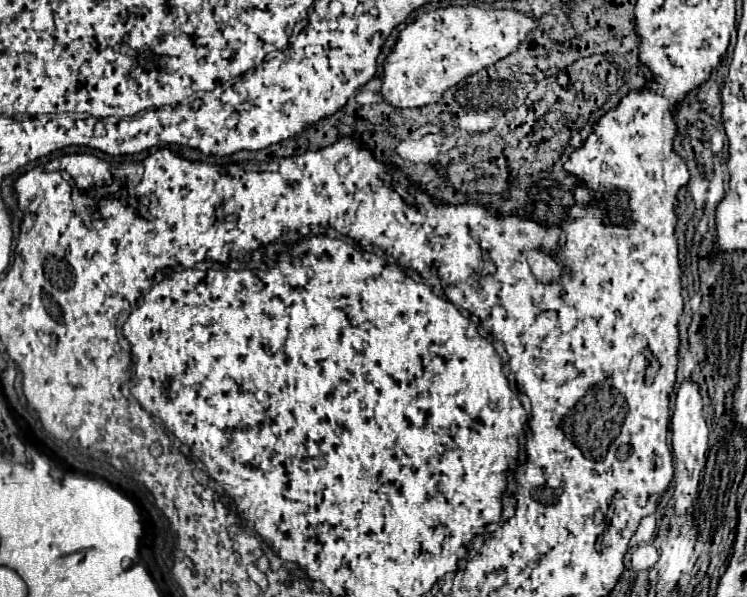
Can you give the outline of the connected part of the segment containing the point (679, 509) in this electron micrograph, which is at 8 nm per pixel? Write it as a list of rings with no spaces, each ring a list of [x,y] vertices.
[[[686,380],[680,384],[676,394],[676,406],[672,414],[672,454],[674,454],[674,508],[676,514],[684,514],[698,494],[700,472],[706,464],[708,452],[708,426],[702,414],[702,396],[700,384],[694,380]]]

